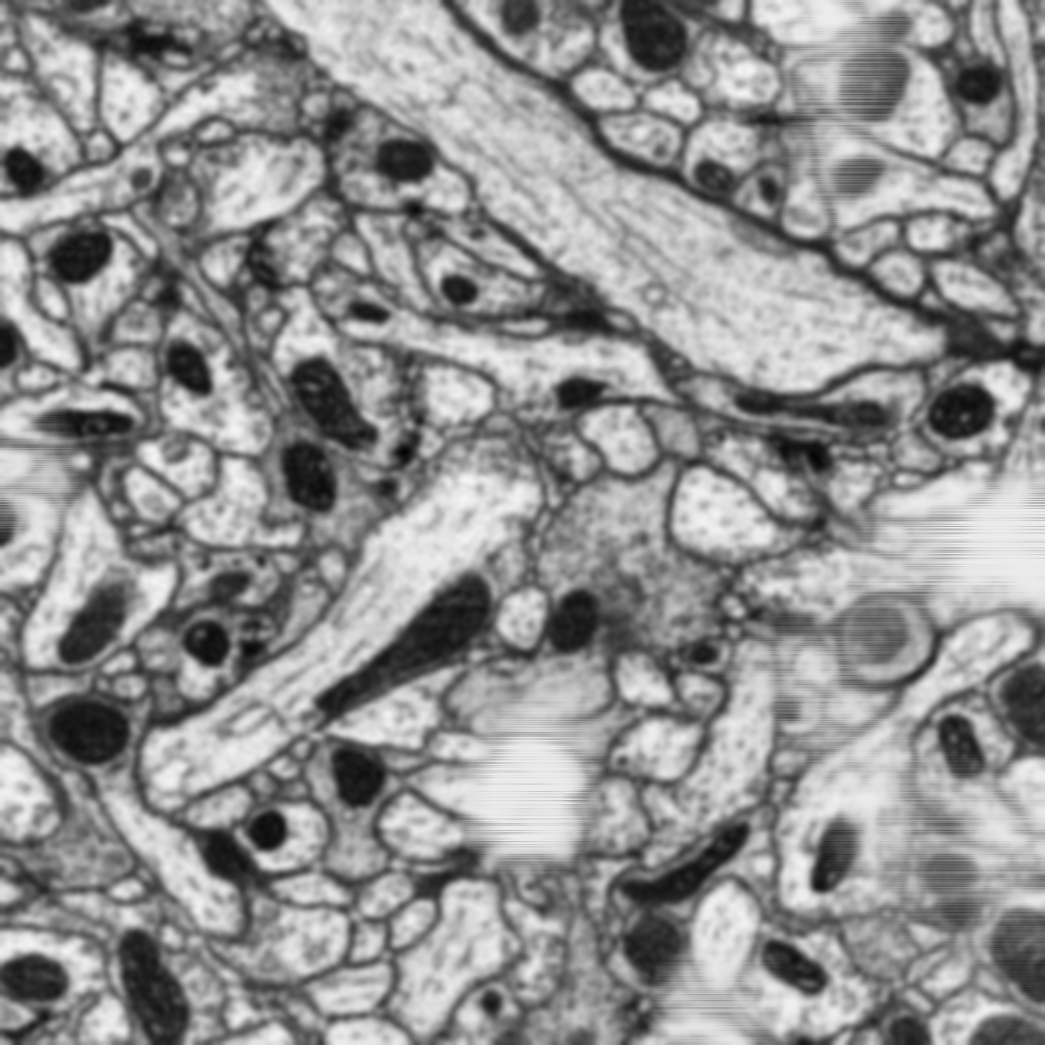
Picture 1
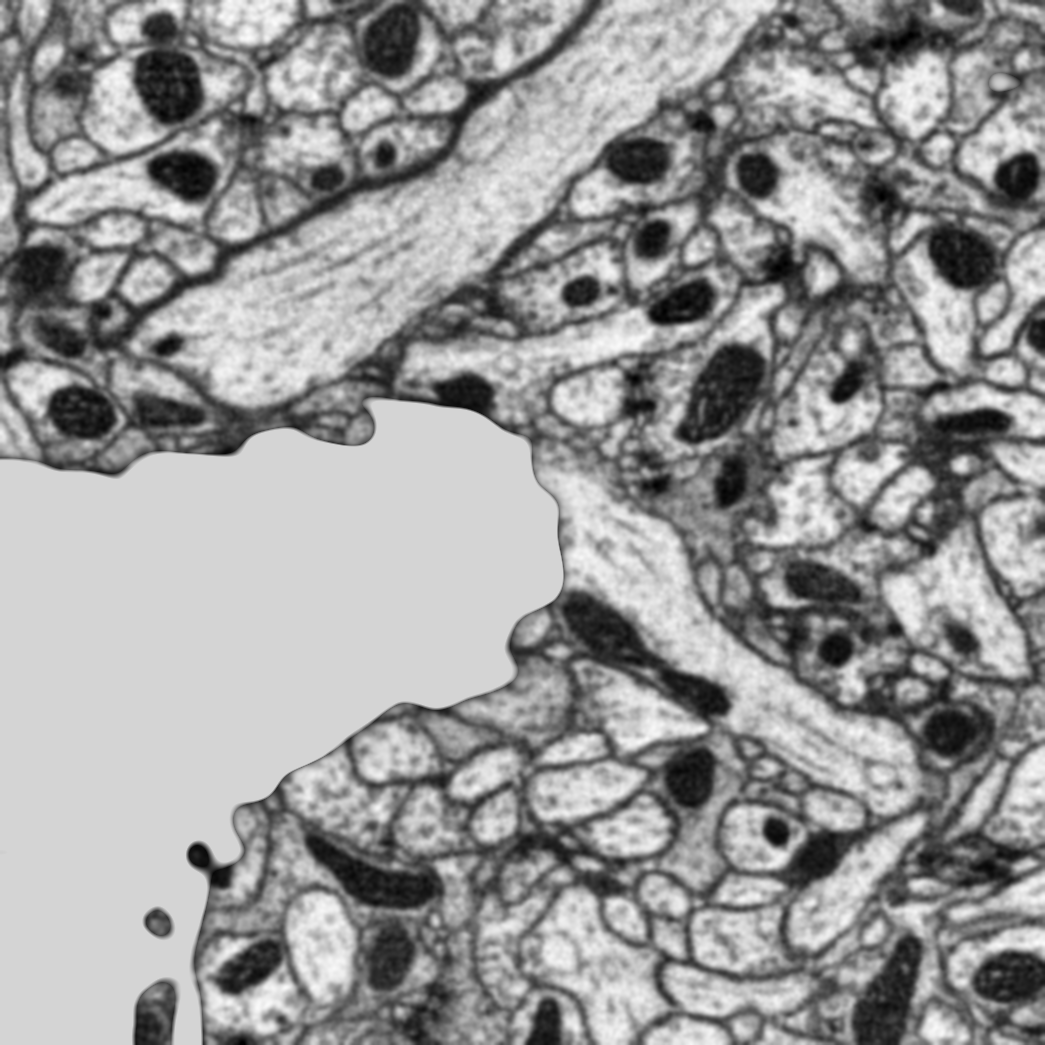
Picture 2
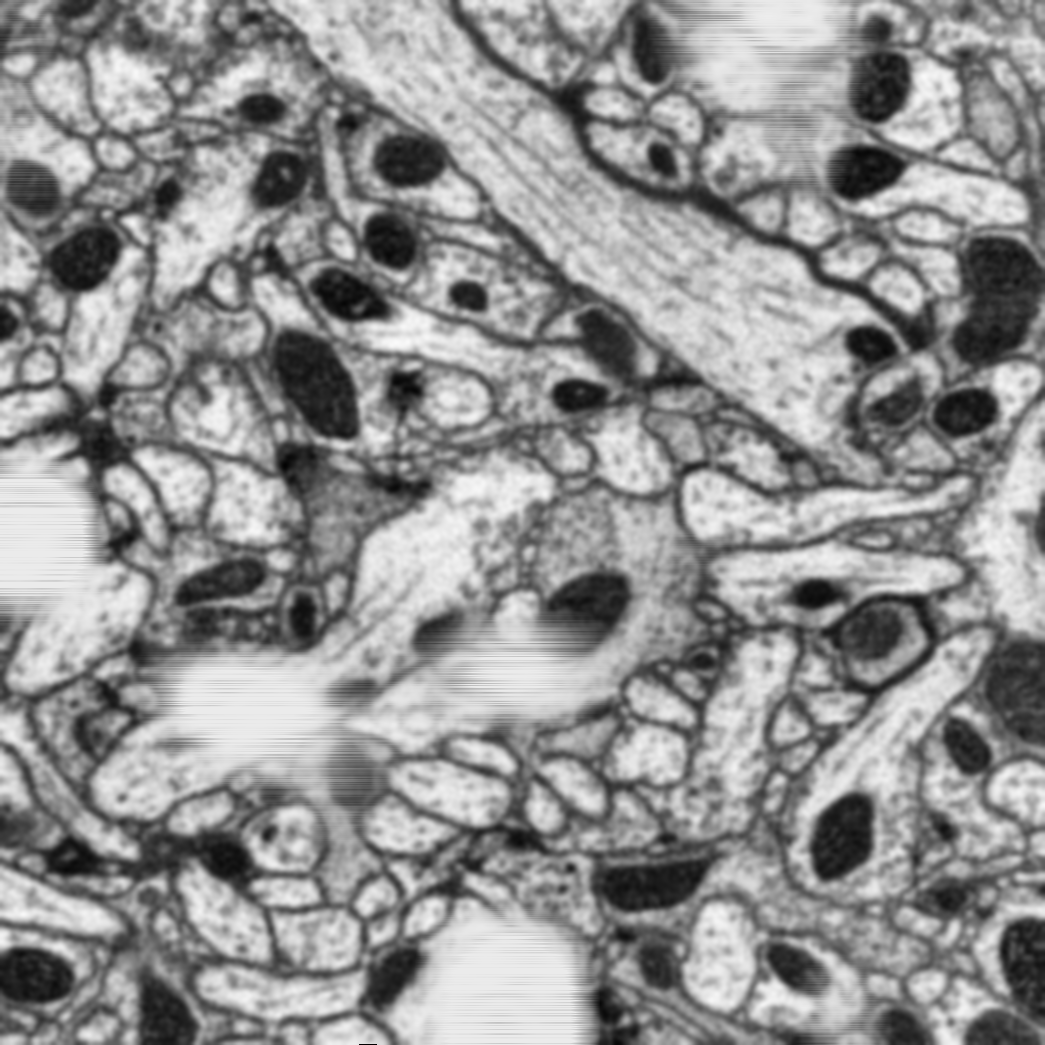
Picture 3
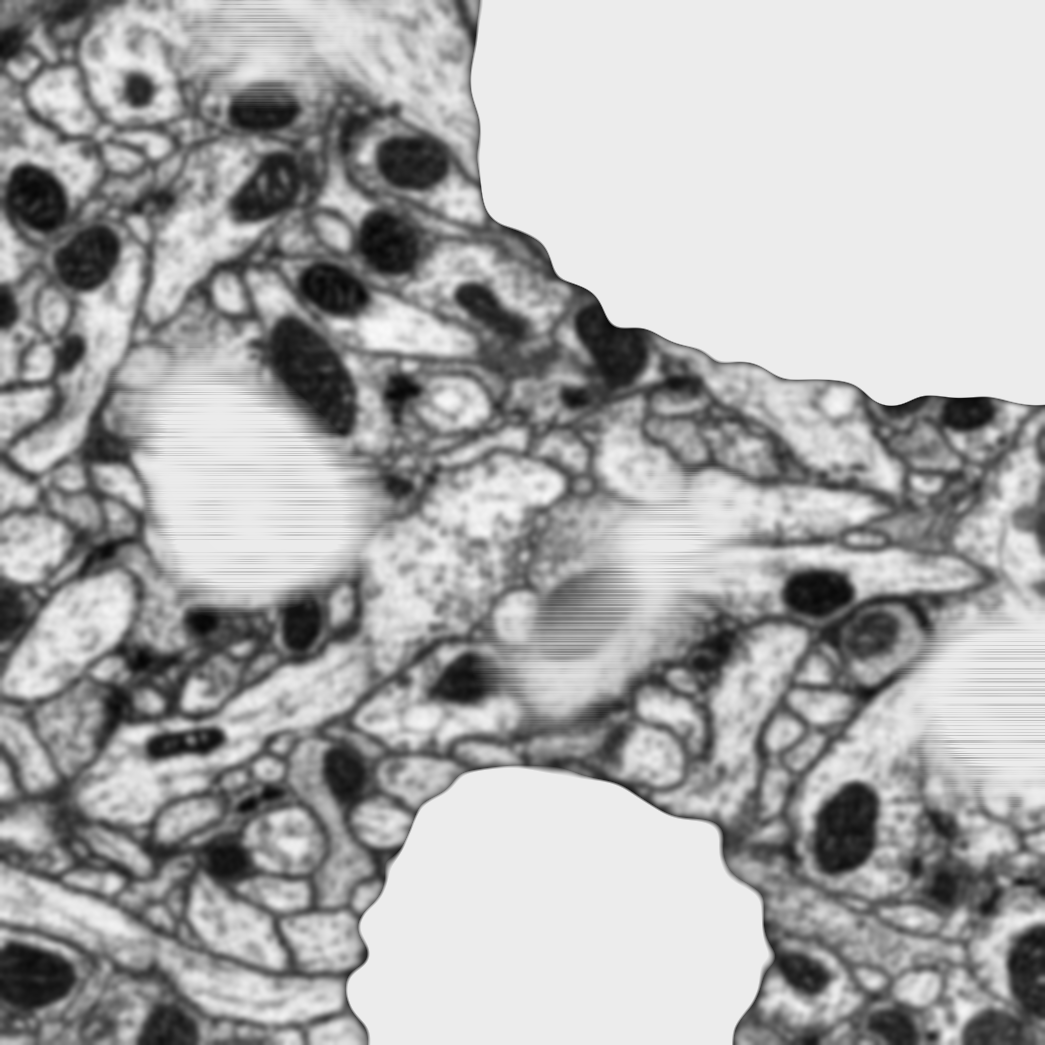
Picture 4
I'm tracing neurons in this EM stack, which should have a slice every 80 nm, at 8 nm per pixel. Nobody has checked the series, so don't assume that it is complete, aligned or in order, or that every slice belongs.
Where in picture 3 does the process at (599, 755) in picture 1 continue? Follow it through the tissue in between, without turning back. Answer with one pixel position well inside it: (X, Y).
(588, 740)

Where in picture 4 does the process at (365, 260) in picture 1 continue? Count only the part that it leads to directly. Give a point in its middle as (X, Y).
(330, 229)

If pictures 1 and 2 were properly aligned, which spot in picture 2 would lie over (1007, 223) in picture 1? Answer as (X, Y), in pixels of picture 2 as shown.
(37, 223)

